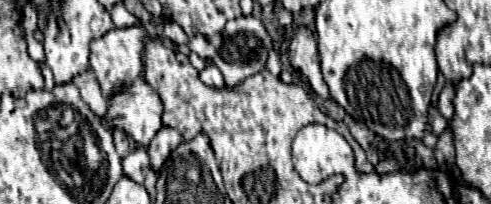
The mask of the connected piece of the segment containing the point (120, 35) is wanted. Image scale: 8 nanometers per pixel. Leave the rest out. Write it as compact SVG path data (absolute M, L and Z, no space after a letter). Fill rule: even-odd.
M141 21L131 27L115 27L107 31L103 37L91 41L91 57L89 57L89 67L95 71L97 81L101 85L103 97L111 97L117 93L123 85L133 83L141 71L143 71L143 39L145 39L145 27Z

